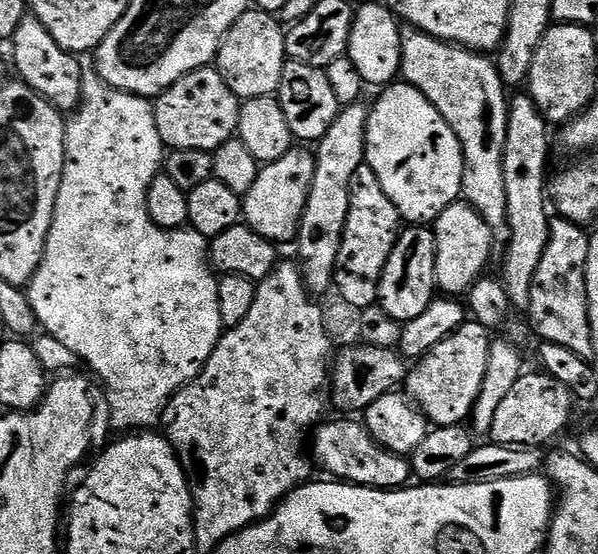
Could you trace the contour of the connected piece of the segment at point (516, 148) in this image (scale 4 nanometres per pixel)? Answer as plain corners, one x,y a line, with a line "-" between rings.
528,94
511,95
508,100
508,130
504,138
504,190
508,194
508,230
510,236
504,242
506,261
502,264
500,279
506,285
506,293
515,309
529,309
532,278
536,276
536,266
540,264
540,254
548,246
551,213
548,211
548,171
546,163
550,160
550,136
545,118
540,114
536,102

